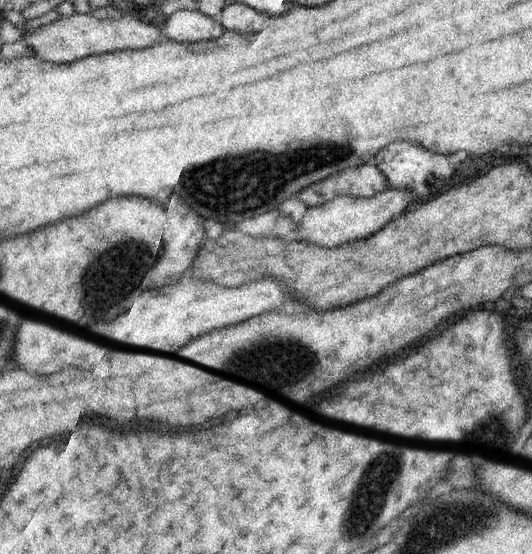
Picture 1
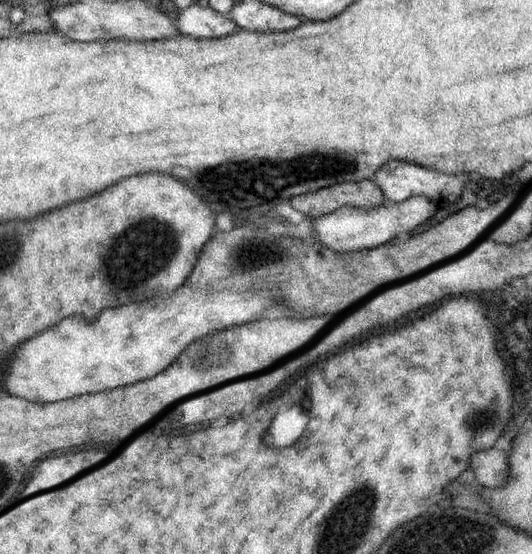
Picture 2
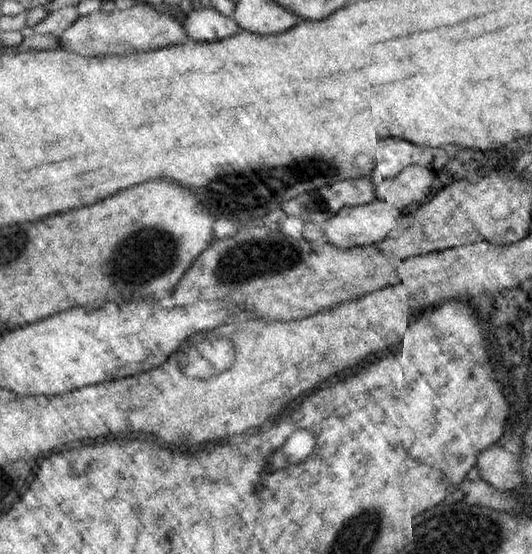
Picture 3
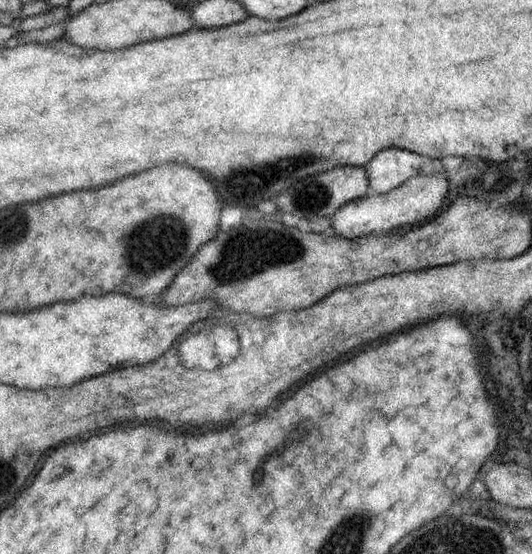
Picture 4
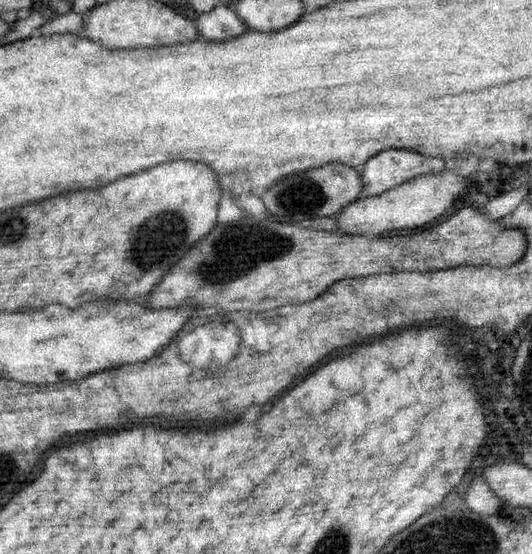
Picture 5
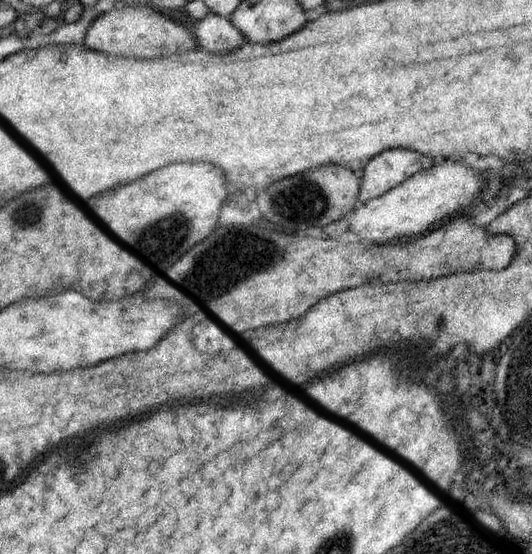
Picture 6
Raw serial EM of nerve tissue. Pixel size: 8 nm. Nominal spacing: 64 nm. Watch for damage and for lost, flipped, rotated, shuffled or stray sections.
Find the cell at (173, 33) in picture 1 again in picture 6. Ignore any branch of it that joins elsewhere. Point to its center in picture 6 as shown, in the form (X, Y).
(214, 32)

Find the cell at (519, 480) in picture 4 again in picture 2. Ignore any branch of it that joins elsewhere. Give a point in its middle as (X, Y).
(489, 466)

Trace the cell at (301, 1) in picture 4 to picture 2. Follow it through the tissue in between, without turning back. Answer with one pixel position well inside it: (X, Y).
(250, 14)

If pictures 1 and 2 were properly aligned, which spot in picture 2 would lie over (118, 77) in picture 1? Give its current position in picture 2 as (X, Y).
(128, 62)

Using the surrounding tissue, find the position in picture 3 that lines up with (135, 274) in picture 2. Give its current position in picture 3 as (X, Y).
(131, 277)

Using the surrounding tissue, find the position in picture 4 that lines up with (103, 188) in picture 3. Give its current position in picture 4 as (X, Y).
(105, 174)

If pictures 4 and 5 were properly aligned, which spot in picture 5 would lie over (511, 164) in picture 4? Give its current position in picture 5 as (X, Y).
(517, 169)

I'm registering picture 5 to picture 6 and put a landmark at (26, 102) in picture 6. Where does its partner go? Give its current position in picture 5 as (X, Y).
(37, 87)

